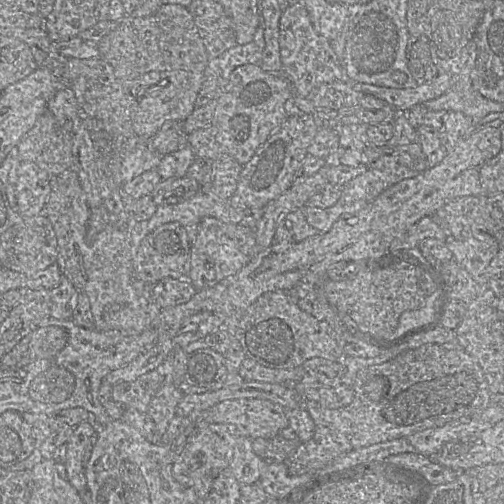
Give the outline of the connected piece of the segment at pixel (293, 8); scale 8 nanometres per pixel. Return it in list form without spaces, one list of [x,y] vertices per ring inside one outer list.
[[[290,3],[280,17],[279,46],[282,74],[290,82],[293,94],[305,97],[323,84],[345,79],[342,62],[330,41],[315,31],[308,11],[300,3]]]

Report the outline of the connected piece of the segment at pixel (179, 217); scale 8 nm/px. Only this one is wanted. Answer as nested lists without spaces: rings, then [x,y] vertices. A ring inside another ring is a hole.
[[[202,191],[180,203],[159,205],[156,213],[149,220],[133,220],[131,224],[132,243],[138,250],[143,239],[157,227],[176,222],[185,228],[192,247],[196,240],[198,225],[206,217],[231,223],[228,202],[216,198],[209,191]]]

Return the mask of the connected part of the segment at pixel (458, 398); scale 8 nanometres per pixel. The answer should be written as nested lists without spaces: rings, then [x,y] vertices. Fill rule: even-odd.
[[[427,344],[402,352],[395,358],[378,365],[360,369],[353,382],[354,398],[348,406],[328,409],[316,401],[305,401],[305,410],[315,423],[313,437],[299,444],[284,463],[292,476],[317,475],[336,457],[355,449],[367,447],[416,432],[441,427],[452,421],[471,421],[489,404],[491,393],[485,374],[477,359],[457,345]]]

